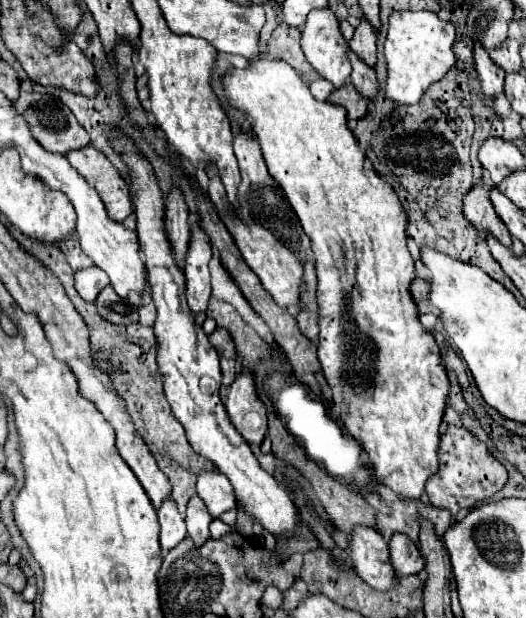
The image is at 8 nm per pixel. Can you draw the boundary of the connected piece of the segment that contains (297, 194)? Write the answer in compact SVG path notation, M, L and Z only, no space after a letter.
M252 59L246 69L228 69L220 77L220 85L230 107L252 119L252 133L260 143L268 171L312 241L320 305L318 359L332 389L332 403L340 411L340 421L362 445L378 483L390 487L400 497L420 499L426 481L438 471L438 429L450 383L440 361L440 349L432 333L422 329L410 297L408 287L416 273L414 259L406 247L408 221L398 195L376 171L364 169L364 153L348 129L344 107L314 99L308 83L290 63L282 59Z

